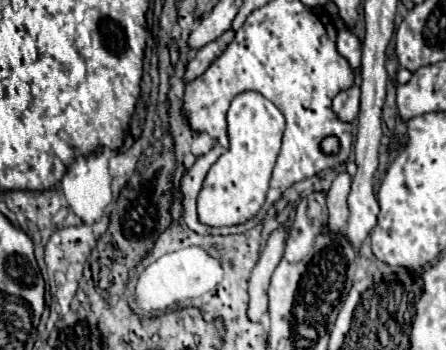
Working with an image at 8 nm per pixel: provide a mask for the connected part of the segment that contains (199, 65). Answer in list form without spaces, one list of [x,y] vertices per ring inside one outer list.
[[[230,28],[222,36],[218,36],[218,40],[212,40],[210,44],[206,44],[198,52],[194,52],[194,58],[188,62],[186,82],[192,82],[196,76],[200,76],[224,52],[224,48],[234,40],[234,34],[236,32]]]

